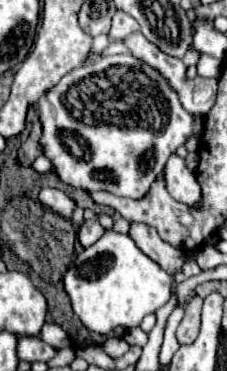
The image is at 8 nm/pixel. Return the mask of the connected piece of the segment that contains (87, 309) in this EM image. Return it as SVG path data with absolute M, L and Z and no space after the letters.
M105 231L95 245L75 257L63 283L73 311L83 325L93 333L109 333L115 327L137 327L145 315L163 307L171 297L173 279L151 261L129 235Z

